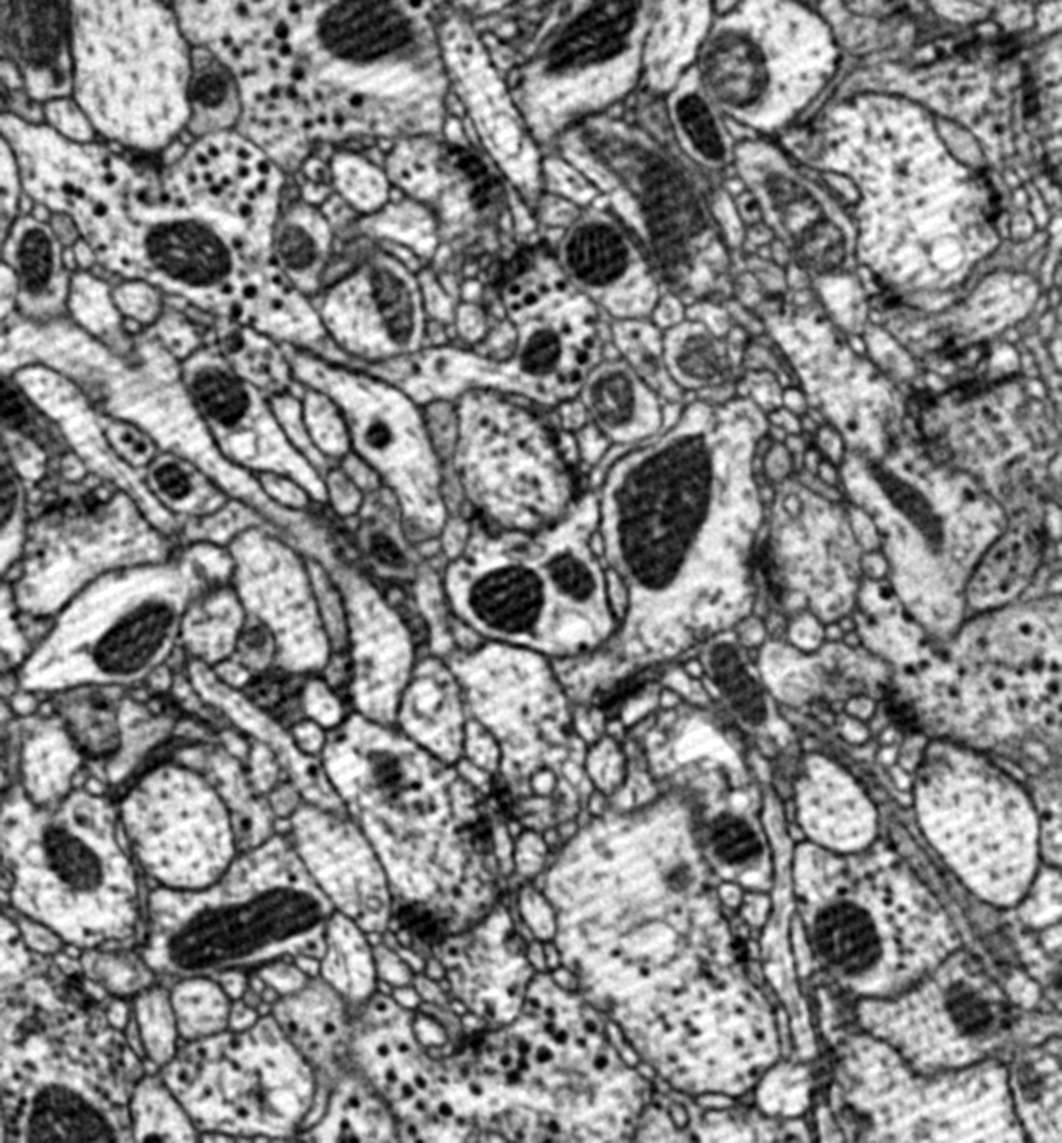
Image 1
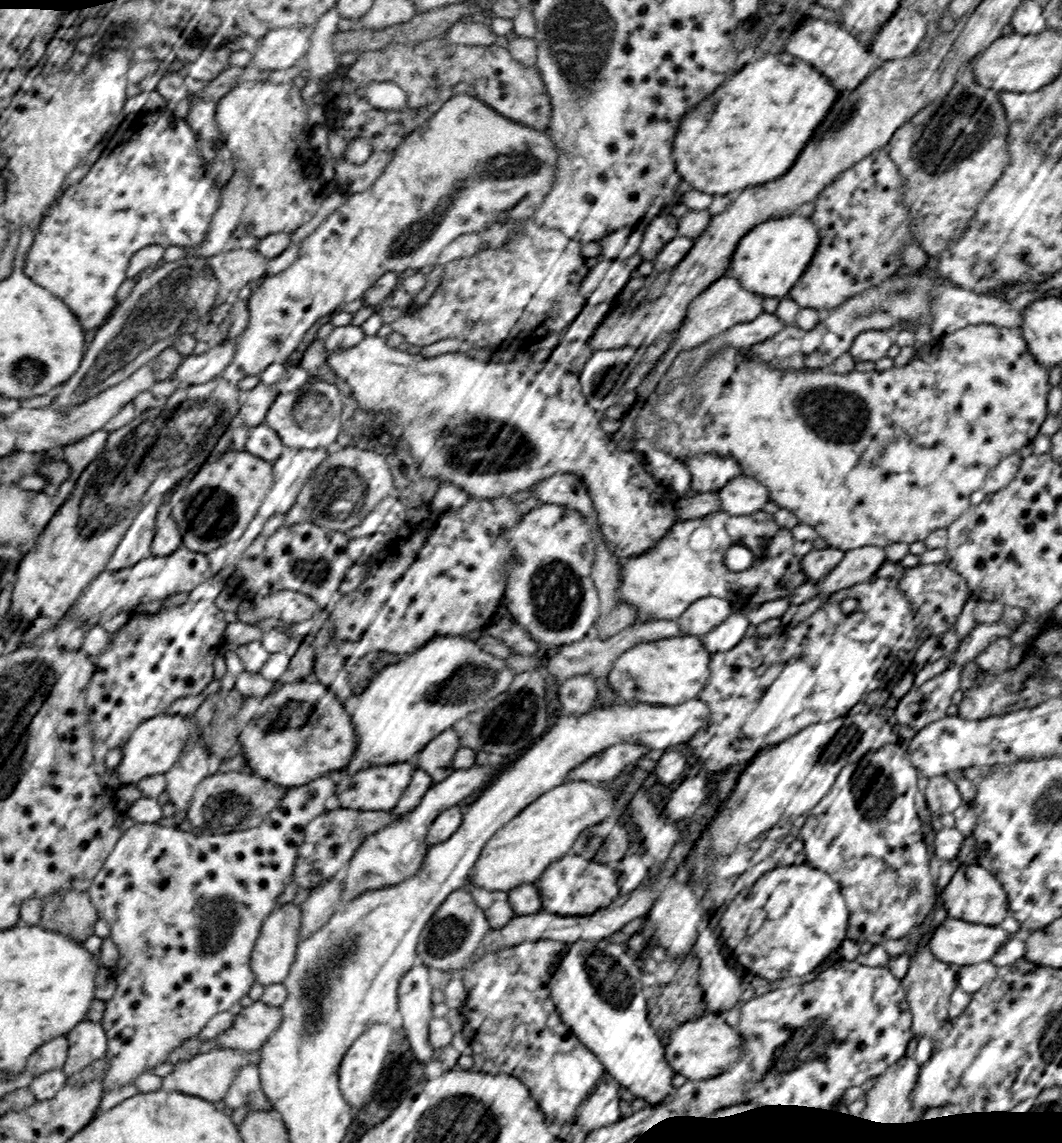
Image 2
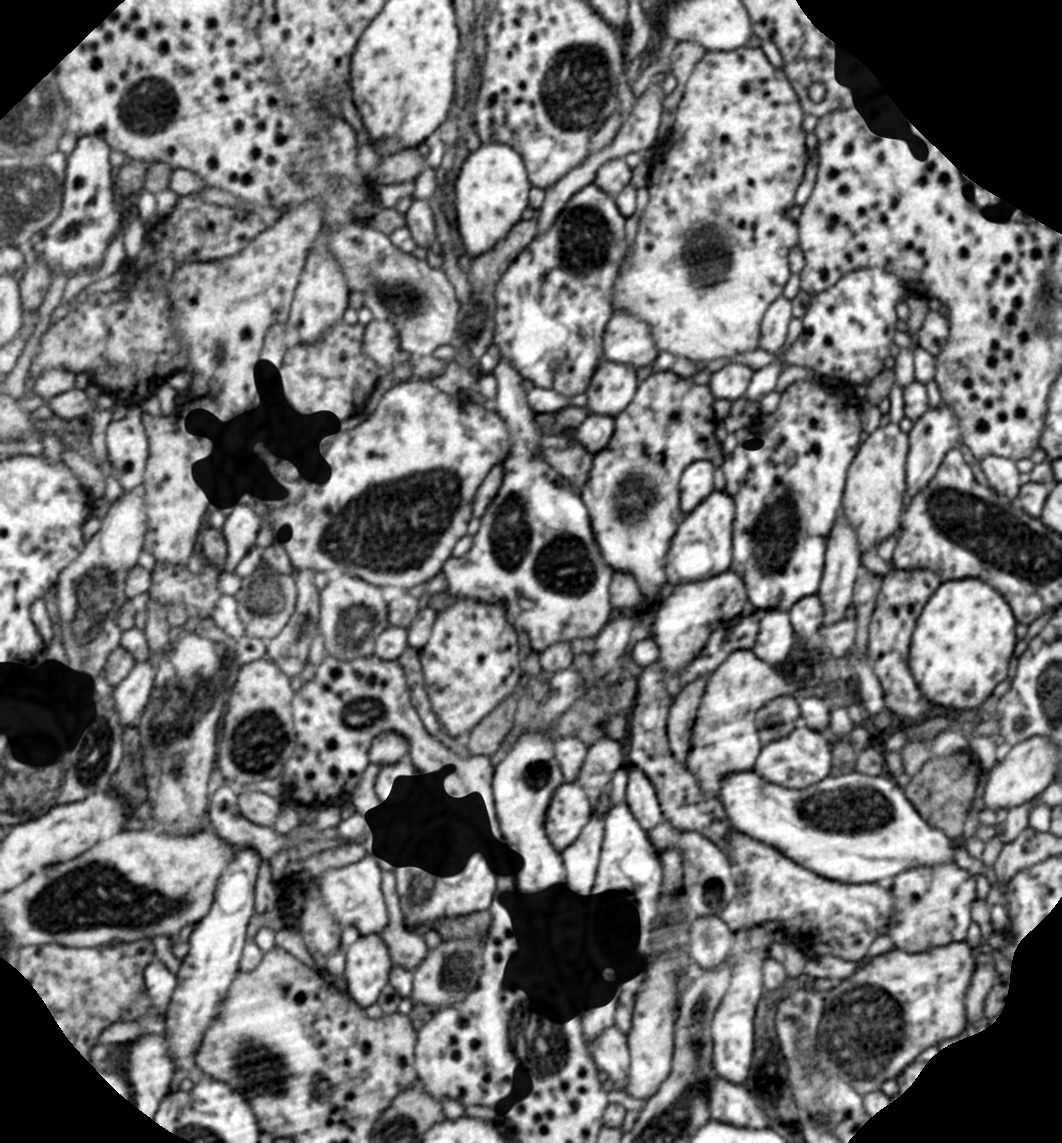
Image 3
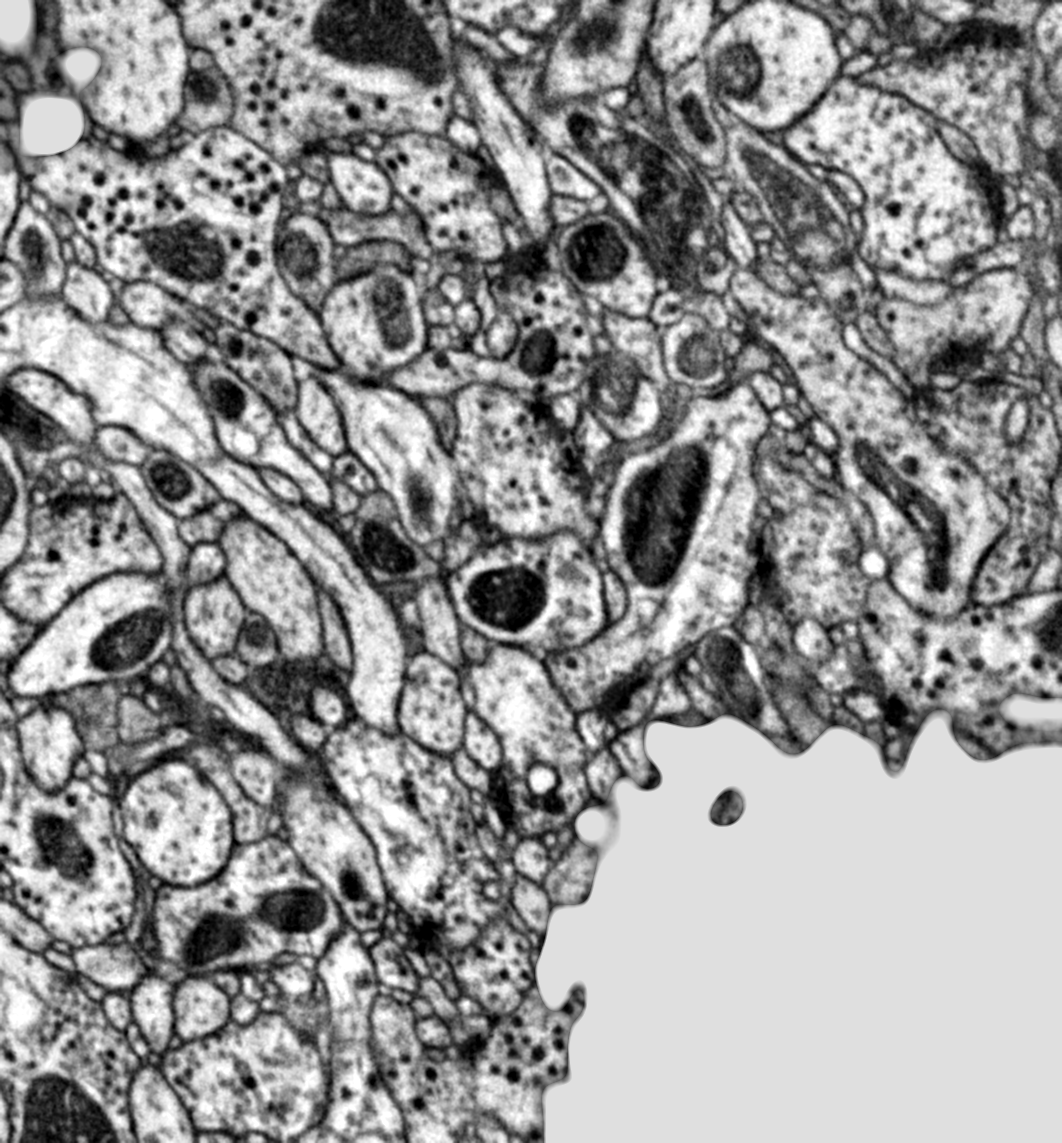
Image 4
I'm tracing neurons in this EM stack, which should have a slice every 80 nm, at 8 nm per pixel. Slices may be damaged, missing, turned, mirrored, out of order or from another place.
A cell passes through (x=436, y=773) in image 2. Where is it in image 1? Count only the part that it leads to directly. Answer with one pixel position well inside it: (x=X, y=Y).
(x=367, y=479)

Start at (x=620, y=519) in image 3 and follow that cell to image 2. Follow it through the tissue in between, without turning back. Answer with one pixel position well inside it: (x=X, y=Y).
(x=688, y=563)

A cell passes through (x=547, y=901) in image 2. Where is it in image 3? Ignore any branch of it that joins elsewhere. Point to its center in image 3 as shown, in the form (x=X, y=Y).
(x=802, y=758)

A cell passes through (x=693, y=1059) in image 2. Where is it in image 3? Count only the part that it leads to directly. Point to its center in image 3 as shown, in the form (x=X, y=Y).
(x=1019, y=777)

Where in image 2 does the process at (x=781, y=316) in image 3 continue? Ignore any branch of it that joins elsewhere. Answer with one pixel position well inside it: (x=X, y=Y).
(x=857, y=564)

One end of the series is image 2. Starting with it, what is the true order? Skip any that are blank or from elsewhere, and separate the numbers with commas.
2, 4, 1, 3

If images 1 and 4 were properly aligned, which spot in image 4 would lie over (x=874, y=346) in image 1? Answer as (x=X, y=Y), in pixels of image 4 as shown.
(x=874, y=346)

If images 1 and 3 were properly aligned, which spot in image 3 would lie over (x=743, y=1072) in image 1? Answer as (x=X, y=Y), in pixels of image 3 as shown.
(x=745, y=72)

